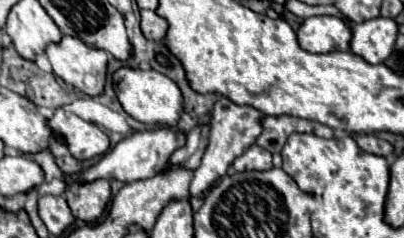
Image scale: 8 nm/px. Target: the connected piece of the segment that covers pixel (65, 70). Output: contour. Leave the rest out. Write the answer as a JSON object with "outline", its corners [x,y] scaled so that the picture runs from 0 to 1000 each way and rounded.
{"outline":[[[156,147],[146,181],[121,181],[111,231],[126,256],[131,307],[171,366],[215,399],[245,399],[260,349],[265,223],[210,189],[200,164]]]}

